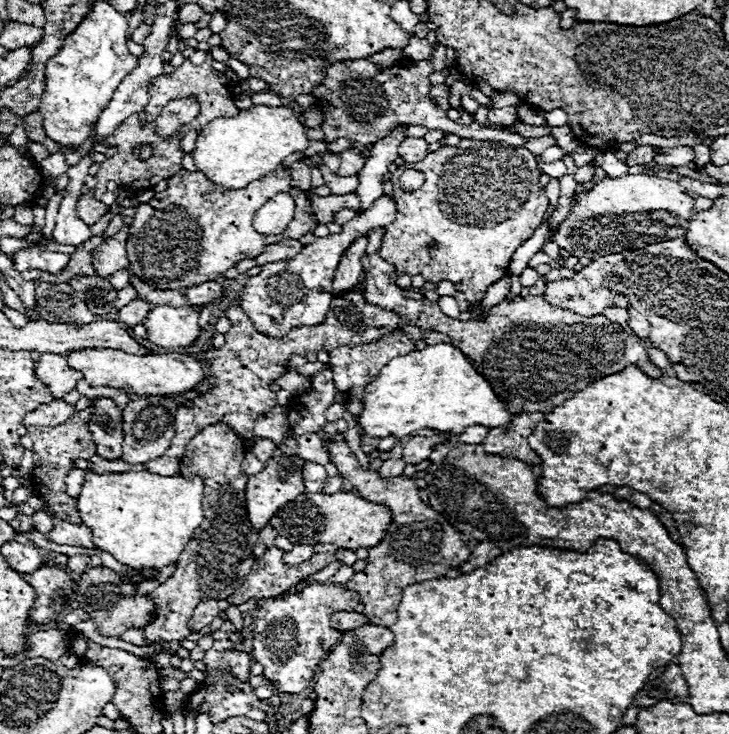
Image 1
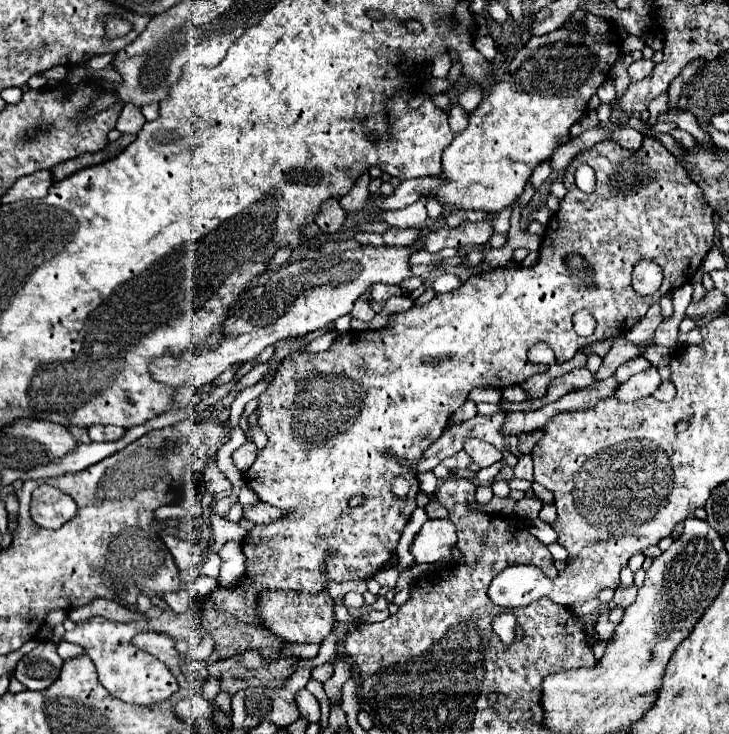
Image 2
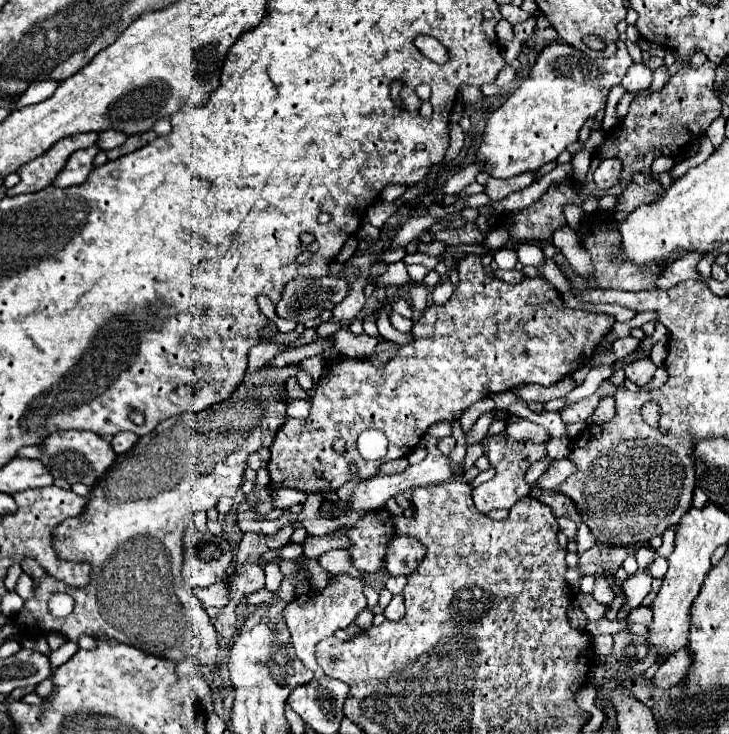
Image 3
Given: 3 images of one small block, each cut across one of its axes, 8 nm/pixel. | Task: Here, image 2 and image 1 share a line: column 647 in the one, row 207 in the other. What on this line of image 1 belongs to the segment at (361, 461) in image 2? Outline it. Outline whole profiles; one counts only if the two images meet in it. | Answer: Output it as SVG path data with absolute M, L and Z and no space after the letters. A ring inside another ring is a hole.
M278 166L270 176L250 182L240 190L224 190L210 182L202 172L178 170L164 192L148 204L140 204L134 214L134 222L128 230L126 252L130 270L142 282L158 290L180 290L206 280L218 280L228 268L234 268L240 260L256 258L264 246L280 242L284 238L300 240L318 226L316 216L310 208L306 192L296 192L296 212L288 228L278 236L266 236L252 228L252 216L256 210L274 194L284 192L284 184L290 182L290 172Z

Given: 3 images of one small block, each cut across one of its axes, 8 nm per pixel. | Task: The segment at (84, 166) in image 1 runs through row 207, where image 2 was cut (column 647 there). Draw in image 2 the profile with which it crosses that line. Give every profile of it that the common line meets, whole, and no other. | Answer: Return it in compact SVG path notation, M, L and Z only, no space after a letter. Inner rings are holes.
M638 60L638 62L632 62L630 64L630 68L628 68L628 74L630 74L630 78L632 78L632 82L636 82L636 80L644 80L650 72L652 72L652 68L654 68L654 62L652 60Z

